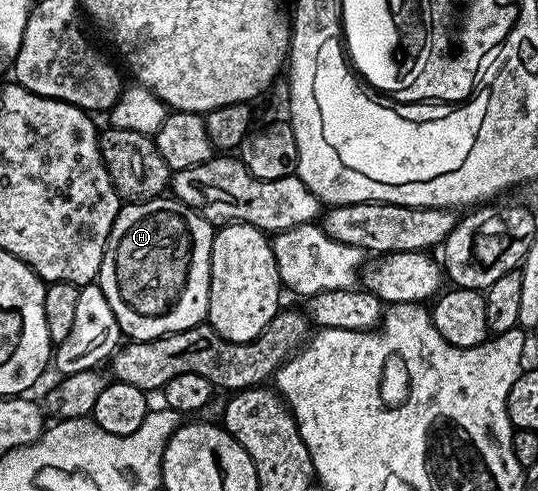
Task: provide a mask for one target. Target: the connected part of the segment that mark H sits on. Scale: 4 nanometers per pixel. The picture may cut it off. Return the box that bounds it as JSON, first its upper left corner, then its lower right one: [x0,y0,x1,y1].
[98,198,213,341]

